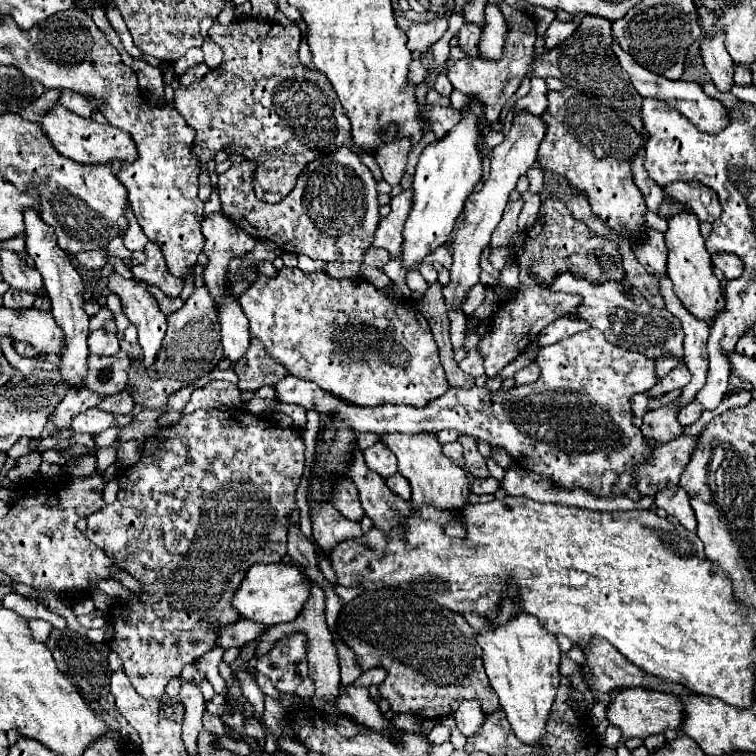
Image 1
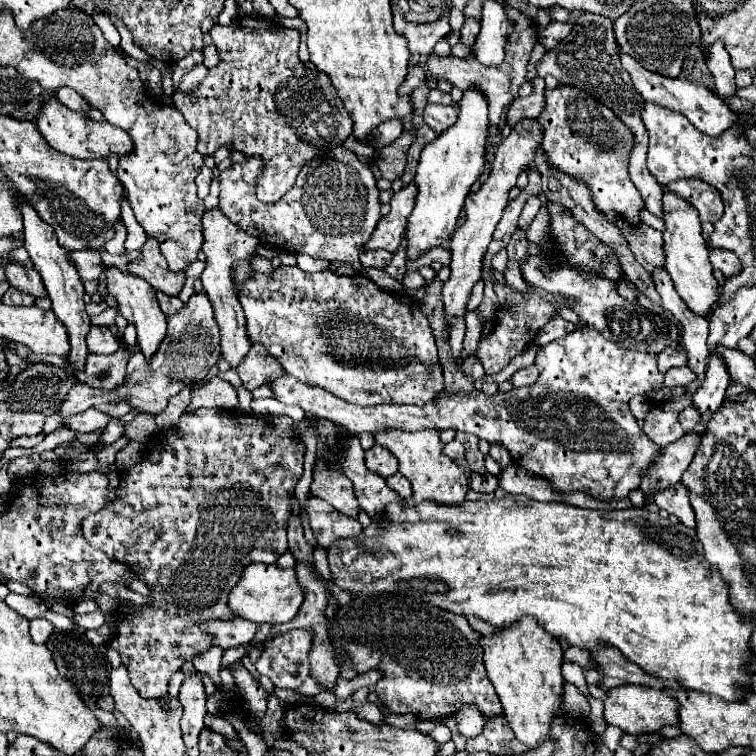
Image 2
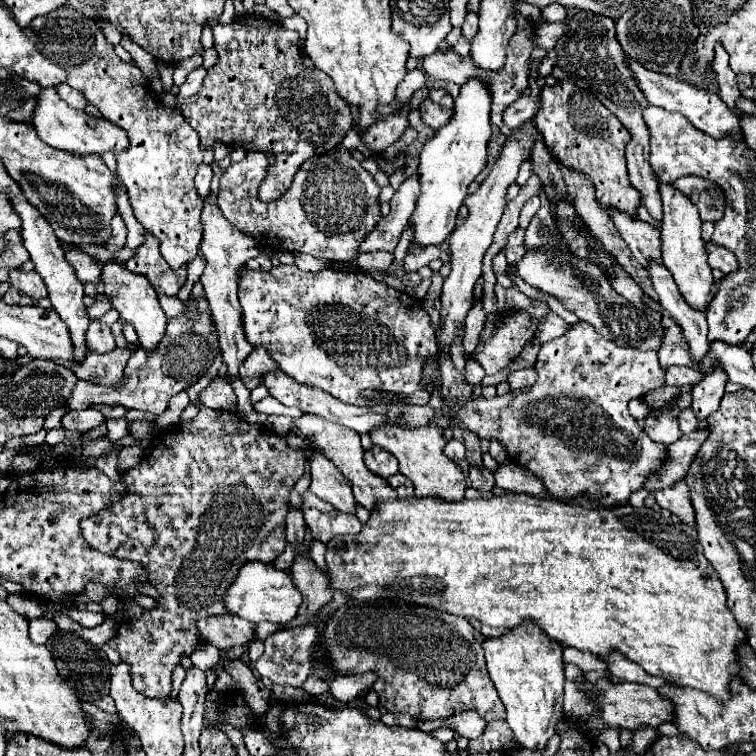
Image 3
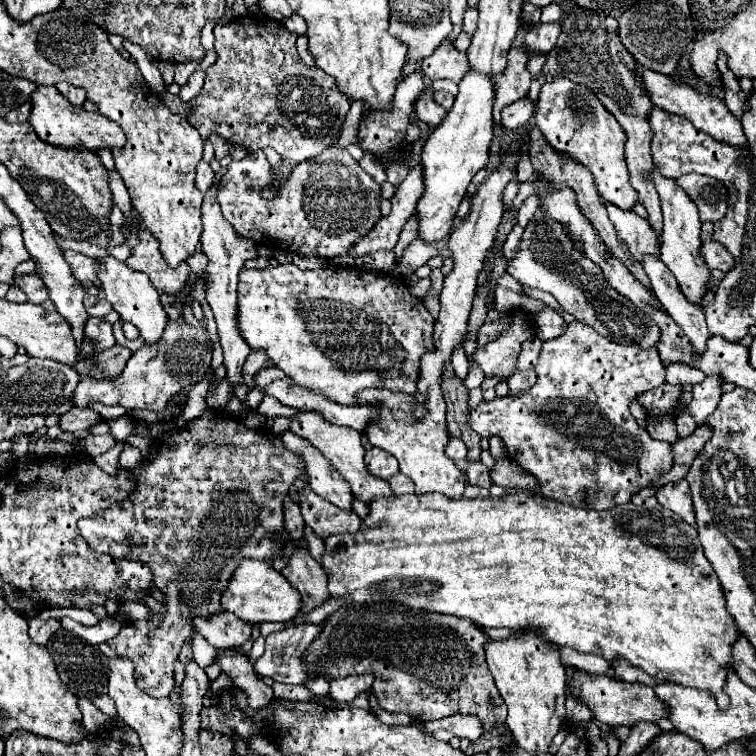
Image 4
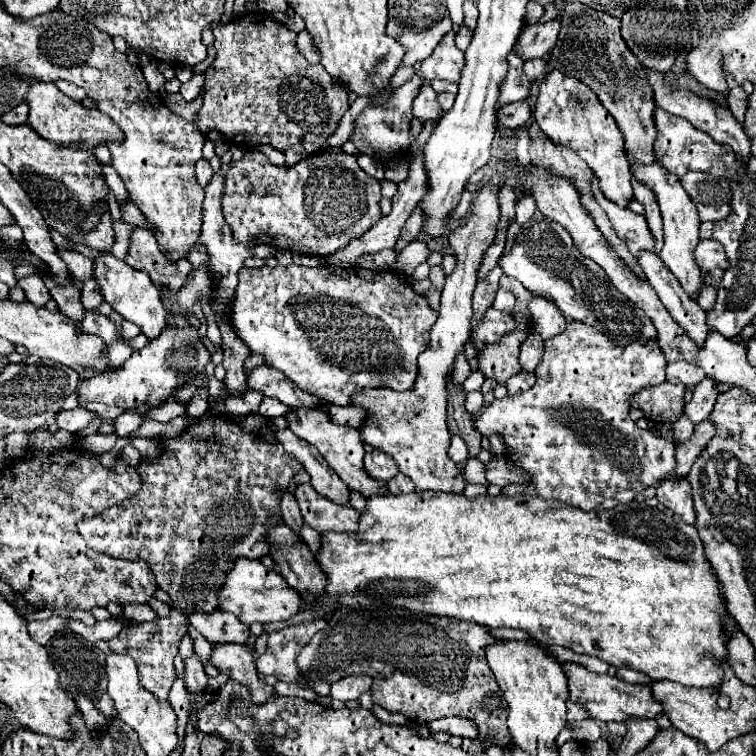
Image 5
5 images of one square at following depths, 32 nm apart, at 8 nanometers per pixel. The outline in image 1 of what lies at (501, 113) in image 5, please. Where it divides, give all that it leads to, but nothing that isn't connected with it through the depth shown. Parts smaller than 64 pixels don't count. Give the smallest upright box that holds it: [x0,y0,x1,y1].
[514,80,546,116]

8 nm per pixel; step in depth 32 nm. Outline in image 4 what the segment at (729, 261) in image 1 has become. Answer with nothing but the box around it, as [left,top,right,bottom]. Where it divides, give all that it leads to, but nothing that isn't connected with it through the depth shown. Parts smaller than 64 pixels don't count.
[700,240,732,272]

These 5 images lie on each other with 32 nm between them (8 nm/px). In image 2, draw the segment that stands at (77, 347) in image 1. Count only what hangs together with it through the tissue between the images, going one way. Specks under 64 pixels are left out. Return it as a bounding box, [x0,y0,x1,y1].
[18,202,90,374]

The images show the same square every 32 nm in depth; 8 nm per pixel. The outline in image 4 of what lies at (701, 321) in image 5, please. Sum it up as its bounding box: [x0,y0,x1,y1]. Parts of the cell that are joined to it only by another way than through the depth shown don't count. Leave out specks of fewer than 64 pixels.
[642,254,710,352]

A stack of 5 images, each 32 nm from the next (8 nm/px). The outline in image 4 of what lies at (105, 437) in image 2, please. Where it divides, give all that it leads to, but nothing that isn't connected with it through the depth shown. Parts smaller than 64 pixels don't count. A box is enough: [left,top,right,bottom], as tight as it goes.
[108,414,140,440]

